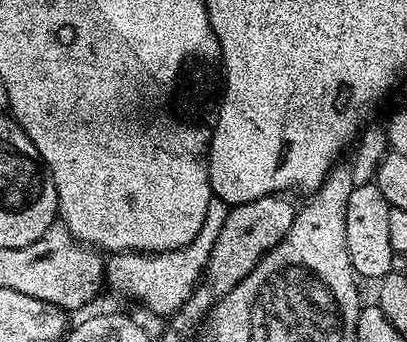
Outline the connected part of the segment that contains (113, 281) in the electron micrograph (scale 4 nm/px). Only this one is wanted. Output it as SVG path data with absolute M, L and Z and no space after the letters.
M213 198L207 206L203 227L198 236L189 245L178 250L169 250L161 254L143 254L137 251L112 253L105 261L105 286L119 296L140 302L149 311L170 317L181 310L183 304L193 294L195 286L204 274L207 260L215 239L223 228L229 207L221 198Z

